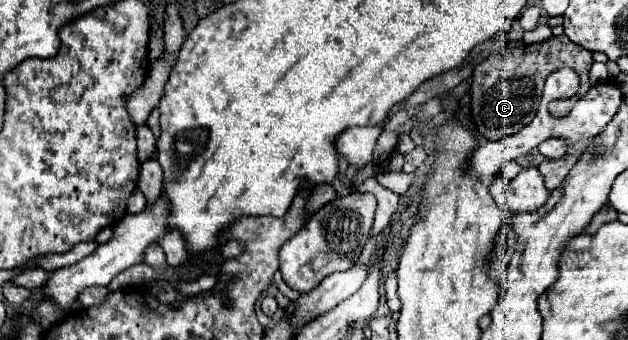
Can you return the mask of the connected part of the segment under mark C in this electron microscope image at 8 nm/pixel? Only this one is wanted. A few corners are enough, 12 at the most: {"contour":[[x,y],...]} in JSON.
{"contour":[[567,36],[503,48],[473,70],[471,118],[499,140],[533,120],[545,78],[591,52]]}

